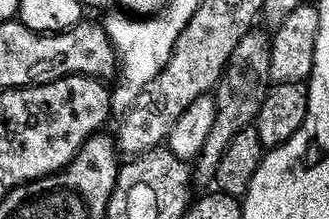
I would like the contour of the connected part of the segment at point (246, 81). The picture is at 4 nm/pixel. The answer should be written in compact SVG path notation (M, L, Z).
M257 31L244 35L243 41L232 52L231 59L219 79L216 92L213 94L216 103L216 121L212 123L212 131L208 131L208 141L204 143L204 151L192 165L192 177L202 185L213 186L218 179L220 159L224 159L224 151L228 151L228 143L240 135L240 131L251 128L257 122L260 111L264 107L264 99L272 88L270 80L270 46L271 38Z

